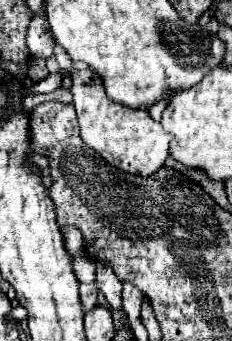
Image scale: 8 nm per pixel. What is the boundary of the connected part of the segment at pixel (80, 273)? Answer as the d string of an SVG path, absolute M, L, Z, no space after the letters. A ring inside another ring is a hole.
M80 253L80 255L74 257L74 271L76 271L76 277L80 279L80 283L92 283L94 281L96 267L94 267L94 261L88 255Z

